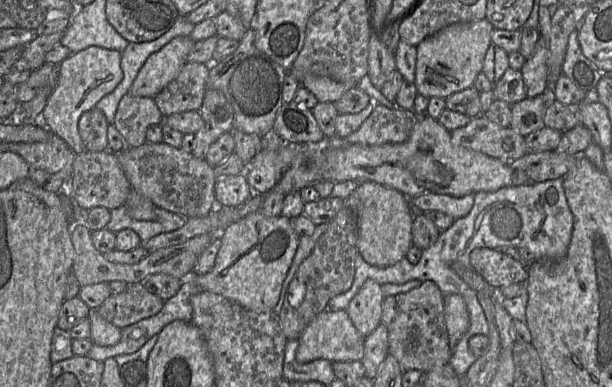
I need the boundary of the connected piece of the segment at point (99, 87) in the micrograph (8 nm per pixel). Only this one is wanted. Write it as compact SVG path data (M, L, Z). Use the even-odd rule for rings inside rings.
M90 46L71 54L59 64L59 79L40 116L51 133L65 141L77 155L85 150L78 129L80 117L96 108L97 103L111 93L123 79L122 54L117 50Z

